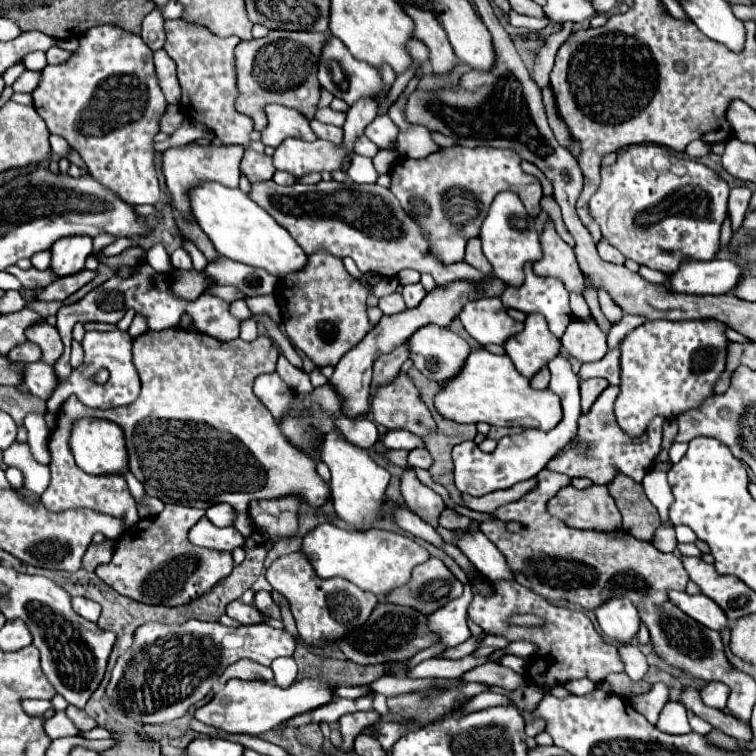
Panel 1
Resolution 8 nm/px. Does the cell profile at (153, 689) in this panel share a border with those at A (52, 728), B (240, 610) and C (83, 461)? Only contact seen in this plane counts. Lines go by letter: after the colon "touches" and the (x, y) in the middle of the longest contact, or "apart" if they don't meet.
A: apart
B: touches (250, 623)
C: apart

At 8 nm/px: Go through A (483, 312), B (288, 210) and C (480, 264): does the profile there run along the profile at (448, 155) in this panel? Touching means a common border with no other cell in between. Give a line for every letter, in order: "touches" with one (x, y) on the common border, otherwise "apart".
A: apart
B: touches (421, 231)
C: touches (466, 242)

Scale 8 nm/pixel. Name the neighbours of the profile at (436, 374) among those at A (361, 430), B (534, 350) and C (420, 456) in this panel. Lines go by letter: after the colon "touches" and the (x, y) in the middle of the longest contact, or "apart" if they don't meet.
A: apart
B: apart
C: apart

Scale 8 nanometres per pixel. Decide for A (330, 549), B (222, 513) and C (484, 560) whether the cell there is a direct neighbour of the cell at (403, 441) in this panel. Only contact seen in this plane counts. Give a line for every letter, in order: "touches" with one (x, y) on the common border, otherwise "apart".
A: apart
B: apart
C: apart

